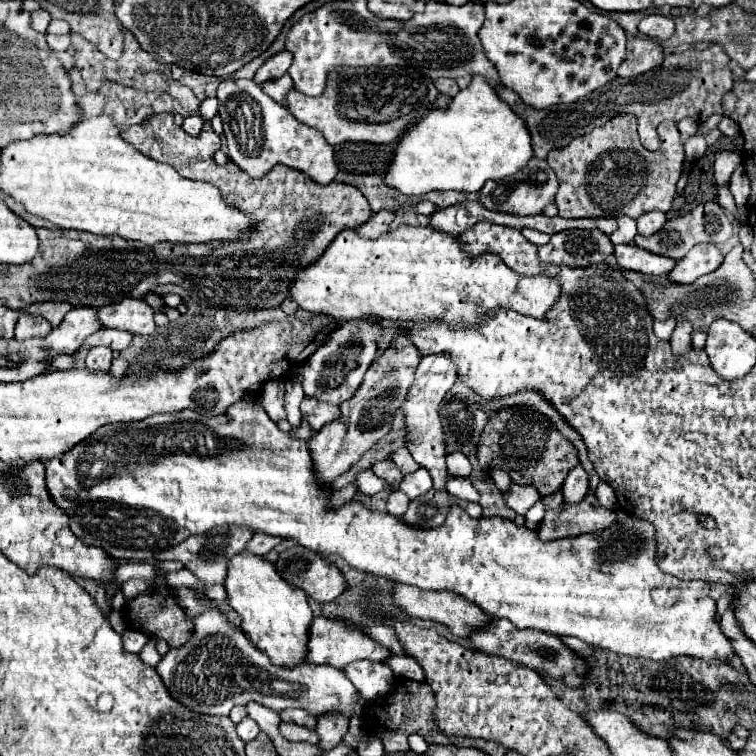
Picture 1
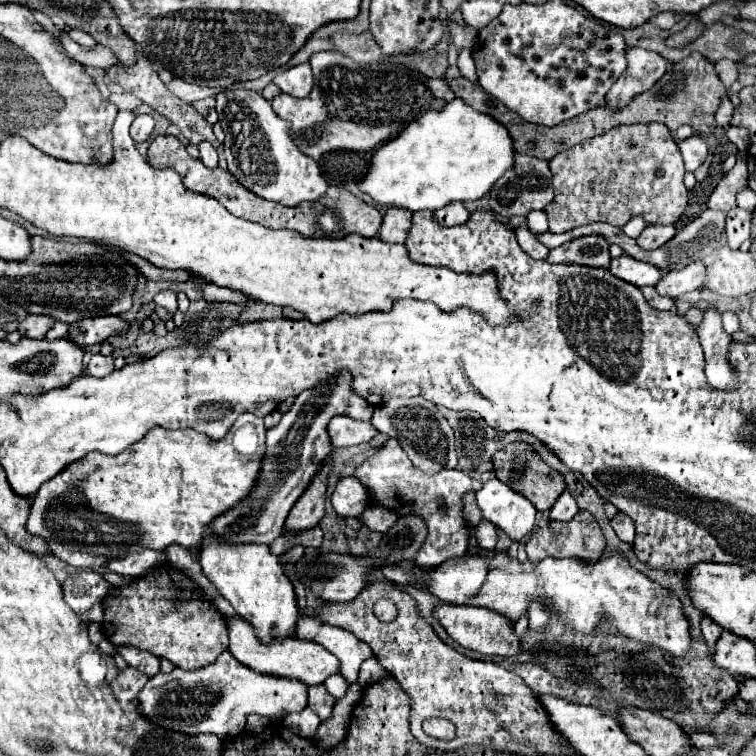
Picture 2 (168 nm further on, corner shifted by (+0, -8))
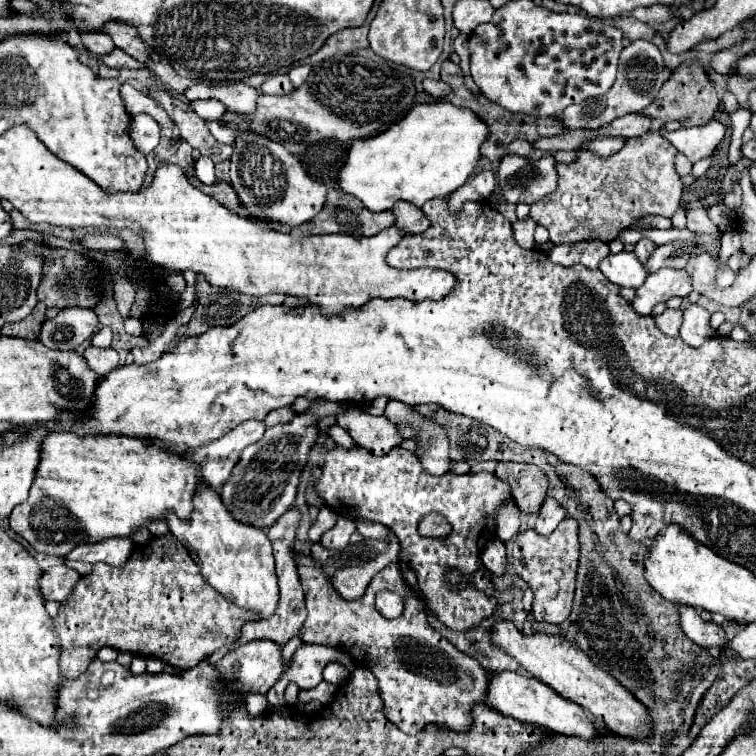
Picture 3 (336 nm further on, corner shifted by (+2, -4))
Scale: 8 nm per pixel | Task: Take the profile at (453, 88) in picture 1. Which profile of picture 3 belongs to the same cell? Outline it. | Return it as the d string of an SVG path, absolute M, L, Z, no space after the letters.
M426 78L422 86L424 86L424 90L426 90L430 96L434 96L434 98L442 98L442 96L446 96L446 94L450 92L448 84L442 82L442 80L430 80L430 78Z

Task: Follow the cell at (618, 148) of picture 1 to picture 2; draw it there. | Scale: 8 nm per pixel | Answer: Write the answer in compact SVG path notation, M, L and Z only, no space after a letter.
M664 124L616 126L592 140L580 142L574 148L556 154L550 160L550 172L556 194L546 206L550 232L568 232L590 222L608 222L622 228L634 216L642 216L648 224L674 224L688 204L688 190L682 182L686 172L684 160L672 132Z

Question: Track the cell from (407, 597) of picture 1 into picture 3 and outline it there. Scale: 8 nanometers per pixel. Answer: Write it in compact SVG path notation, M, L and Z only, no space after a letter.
M508 620L498 622L492 628L492 644L516 658L518 664L522 664L534 678L548 684L554 692L560 692L560 696L580 704L596 720L602 720L608 730L630 738L644 738L650 732L650 716L646 708L618 680L594 666L592 660L576 648L576 644L550 634L524 636Z

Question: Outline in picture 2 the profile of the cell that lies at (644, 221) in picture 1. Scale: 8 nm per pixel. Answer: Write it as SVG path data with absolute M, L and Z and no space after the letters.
M650 224L642 230L642 234L638 236L638 244L644 250L654 250L660 248L662 244L666 244L666 240L670 240L676 234L674 226L660 226L660 224Z

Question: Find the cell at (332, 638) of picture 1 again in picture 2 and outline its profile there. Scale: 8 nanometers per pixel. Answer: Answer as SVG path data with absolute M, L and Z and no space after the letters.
M224 616L224 622L228 626L228 636L230 636L230 646L228 650L232 656L242 662L244 666L264 672L264 674L274 674L274 676L286 676L286 678L298 678L306 684L322 684L328 676L340 672L340 660L328 652L324 646L310 642L310 640L300 640L300 638L288 638L282 642L270 642L270 644L260 644L254 636L254 630L246 620L236 618L236 616Z

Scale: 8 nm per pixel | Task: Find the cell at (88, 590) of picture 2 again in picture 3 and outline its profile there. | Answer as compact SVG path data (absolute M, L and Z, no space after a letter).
M64 564L50 566L50 568L42 570L40 592L44 594L46 600L62 602L62 600L66 600L66 596L72 592L72 588L76 586L78 578L80 578L80 574L78 574L76 570L66 568Z

